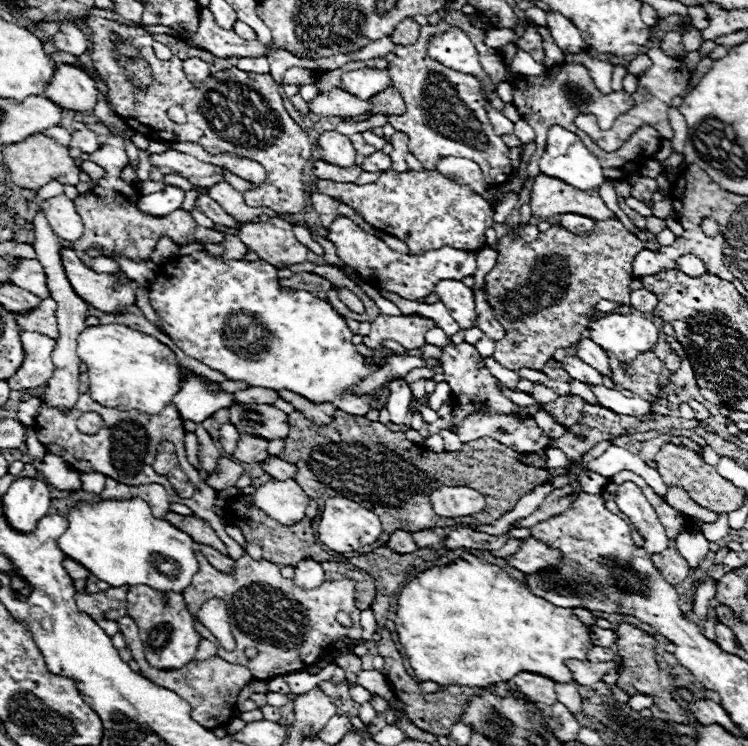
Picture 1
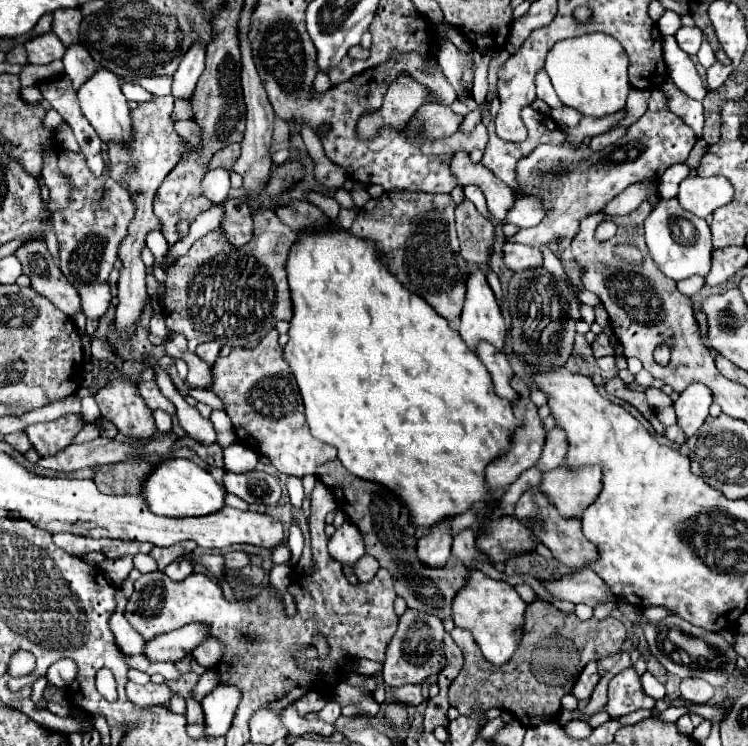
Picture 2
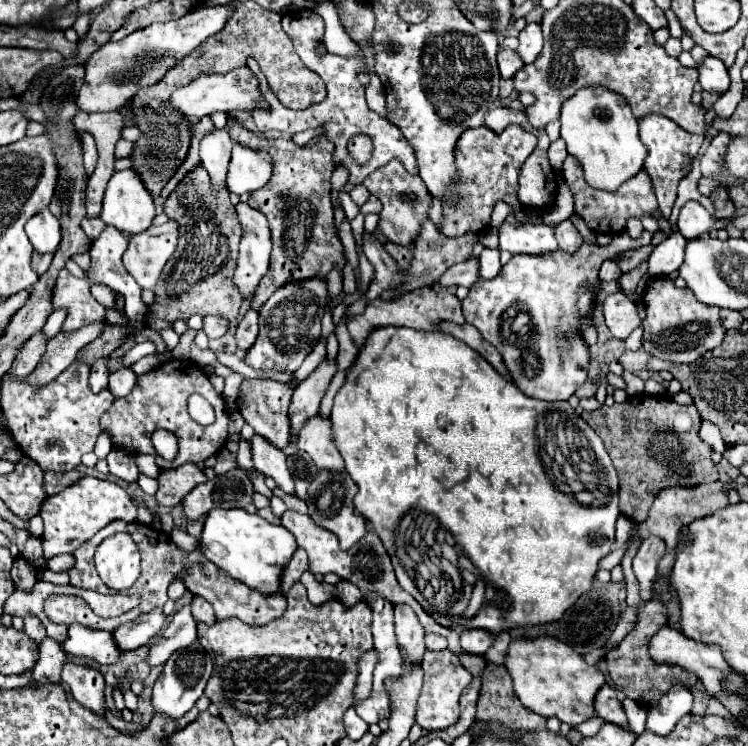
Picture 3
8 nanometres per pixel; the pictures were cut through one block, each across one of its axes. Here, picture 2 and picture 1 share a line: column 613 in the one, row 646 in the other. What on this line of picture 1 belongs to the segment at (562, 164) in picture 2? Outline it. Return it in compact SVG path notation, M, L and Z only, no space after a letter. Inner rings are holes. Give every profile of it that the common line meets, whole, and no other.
M132 586L128 592L130 618L140 628L140 640L146 644L146 658L156 668L182 668L198 650L202 636L194 628L194 614L188 610L184 596L178 592L162 592L150 586Z

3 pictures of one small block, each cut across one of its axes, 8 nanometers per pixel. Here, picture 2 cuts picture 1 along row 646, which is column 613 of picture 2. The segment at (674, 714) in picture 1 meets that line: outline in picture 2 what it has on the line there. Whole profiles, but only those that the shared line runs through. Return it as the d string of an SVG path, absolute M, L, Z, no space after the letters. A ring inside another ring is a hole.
M536 600L526 608L526 626L520 648L504 666L492 666L480 654L472 634L466 630L454 628L450 636L464 654L464 668L448 692L450 706L466 716L476 710L500 708L514 714L524 728L532 728L544 722L546 716L548 722L558 718L562 696L572 692L578 674L588 662L620 652L626 640L626 626L612 616L602 622L596 618L582 622L576 614L560 612L552 604Z

